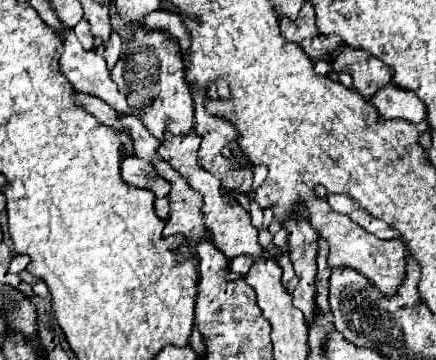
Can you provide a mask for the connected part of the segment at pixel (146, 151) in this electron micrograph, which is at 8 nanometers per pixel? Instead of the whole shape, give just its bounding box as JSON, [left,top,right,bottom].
[119,116,159,160]

